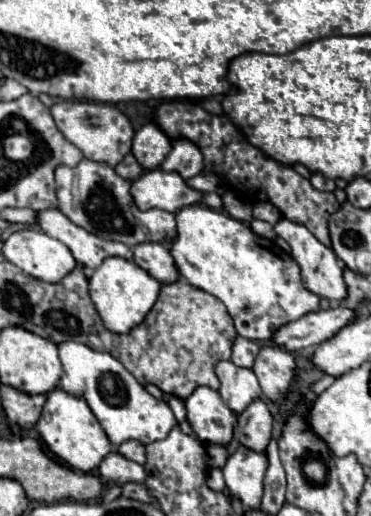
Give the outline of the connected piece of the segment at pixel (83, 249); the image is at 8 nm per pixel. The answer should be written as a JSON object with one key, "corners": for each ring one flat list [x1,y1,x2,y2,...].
{"corners":[[58,209,40,211,38,213,38,225,44,233,48,233,50,237,68,245,68,249,72,251,74,259,80,265,86,265,92,269,100,267,100,263,106,257,124,257,124,259,134,257,132,247,118,243,118,241,102,239,102,237,70,223,70,219,66,219,66,215,62,215]]}

